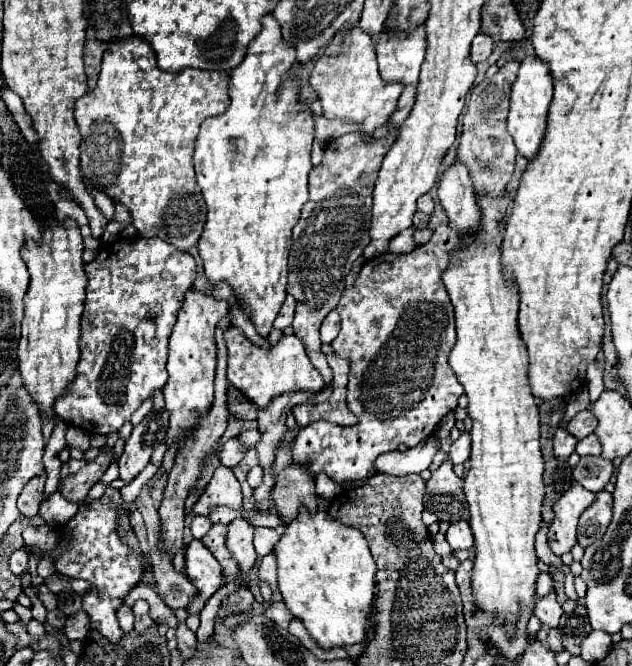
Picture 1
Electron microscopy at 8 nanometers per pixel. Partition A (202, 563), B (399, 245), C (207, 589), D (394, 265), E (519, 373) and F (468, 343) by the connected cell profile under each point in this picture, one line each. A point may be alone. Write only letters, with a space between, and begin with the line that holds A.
A C
B
D
E F

